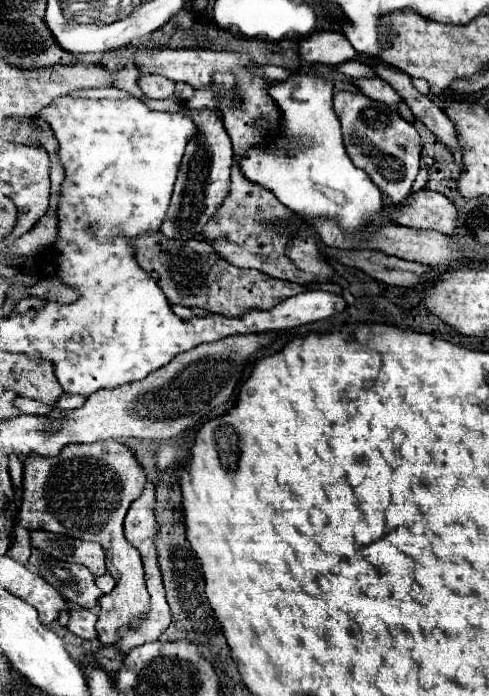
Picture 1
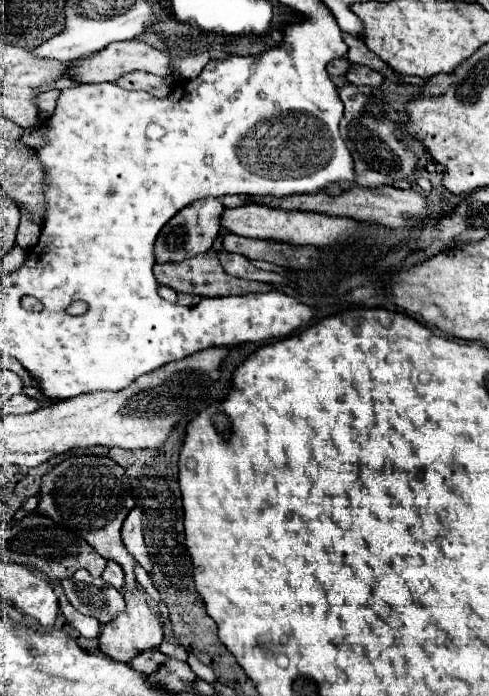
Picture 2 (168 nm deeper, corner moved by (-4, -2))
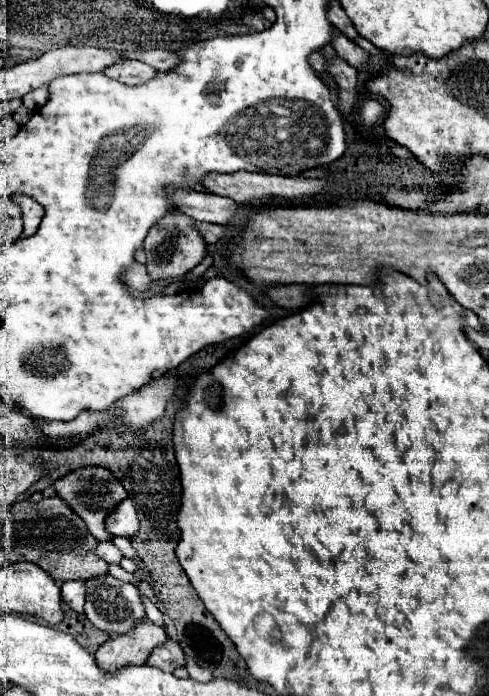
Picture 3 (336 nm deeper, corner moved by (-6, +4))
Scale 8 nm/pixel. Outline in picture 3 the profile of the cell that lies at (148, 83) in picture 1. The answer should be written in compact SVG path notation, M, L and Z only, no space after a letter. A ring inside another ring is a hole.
M125 60L121 64L113 64L103 74L107 74L113 80L119 80L123 84L145 84L147 80L157 76L157 70L139 60Z

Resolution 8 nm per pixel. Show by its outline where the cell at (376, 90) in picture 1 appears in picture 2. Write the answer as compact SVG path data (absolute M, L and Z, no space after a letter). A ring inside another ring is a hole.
M351 64L345 78L355 86L371 86L371 88L377 88L383 82L383 76L379 72L371 70L371 68L363 66L363 64Z

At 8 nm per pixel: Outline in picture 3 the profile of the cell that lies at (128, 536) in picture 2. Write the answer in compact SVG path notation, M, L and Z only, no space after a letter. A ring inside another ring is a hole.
M127 498L117 506L117 512L113 512L107 520L107 530L113 536L125 536L125 538L133 538L139 530L139 518L135 512L133 502Z

